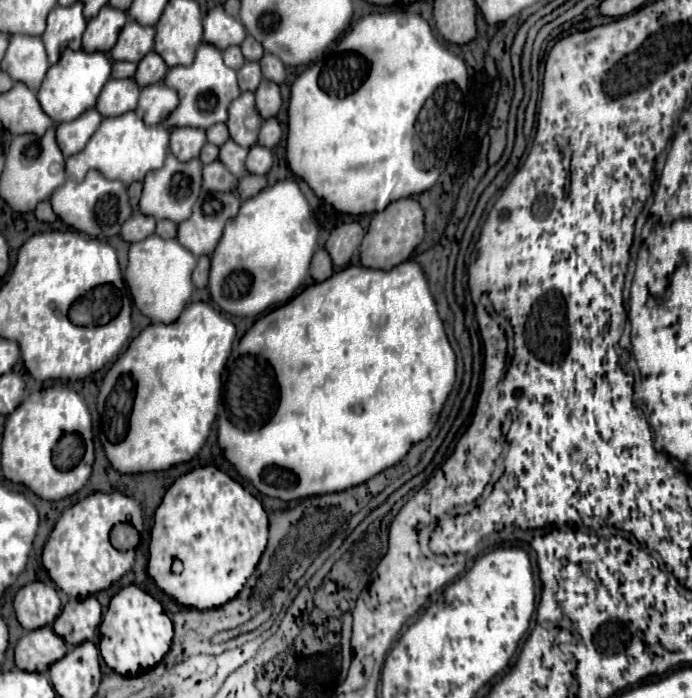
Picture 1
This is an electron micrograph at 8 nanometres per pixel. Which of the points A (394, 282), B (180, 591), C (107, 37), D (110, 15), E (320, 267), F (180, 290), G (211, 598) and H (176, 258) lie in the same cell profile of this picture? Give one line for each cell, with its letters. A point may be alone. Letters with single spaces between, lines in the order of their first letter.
A
B G
C D
E
F H

